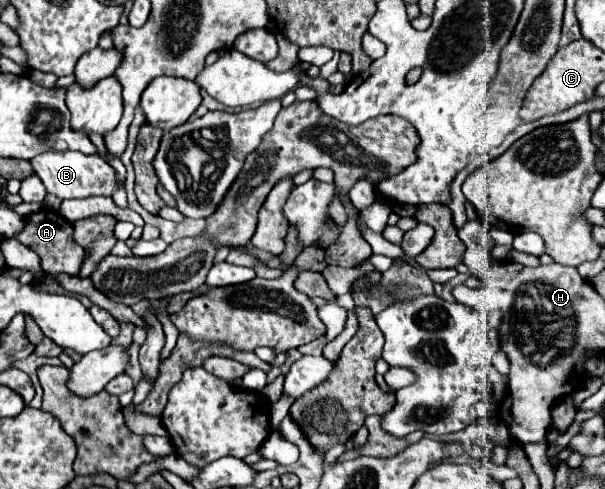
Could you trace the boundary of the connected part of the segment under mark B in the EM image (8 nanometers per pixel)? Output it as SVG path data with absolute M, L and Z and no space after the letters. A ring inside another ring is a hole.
M64 151L64 153L40 153L30 161L34 173L42 179L46 191L50 195L56 195L60 199L84 199L94 195L110 197L116 189L122 185L118 183L118 173L112 165L108 165L98 153L76 153L76 151Z

